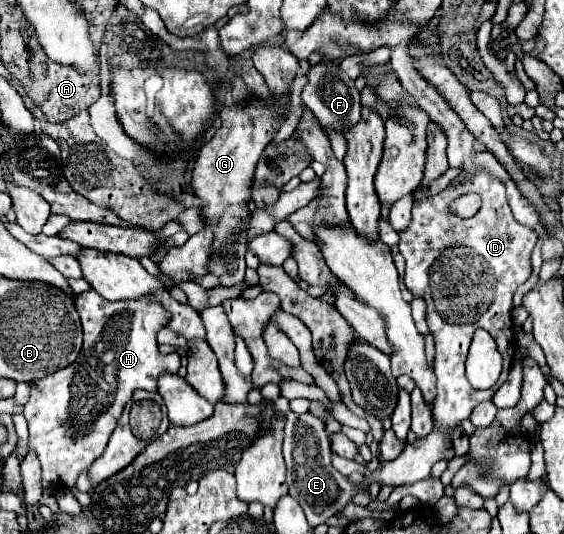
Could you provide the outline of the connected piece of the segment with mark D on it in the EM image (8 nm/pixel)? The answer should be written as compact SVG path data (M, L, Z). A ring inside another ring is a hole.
M476 171L462 183L454 181L436 197L416 201L410 225L398 235L400 253L406 257L406 287L414 297L424 299L426 323L436 343L434 373L438 379L438 397L432 405L436 431L450 439L446 429L452 429L460 425L462 419L468 419L472 409L478 403L492 399L494 391L498 391L506 381L516 353L510 315L514 307L512 295L532 273L530 255L538 235L514 219L506 199L506 185L500 179L494 179L494 175L486 175L486 171ZM466 193L478 193L482 197L480 213L470 219L460 219L448 213L450 203ZM476 329L484 329L494 337L504 359L500 381L486 391L474 389L464 375L464 361Z

